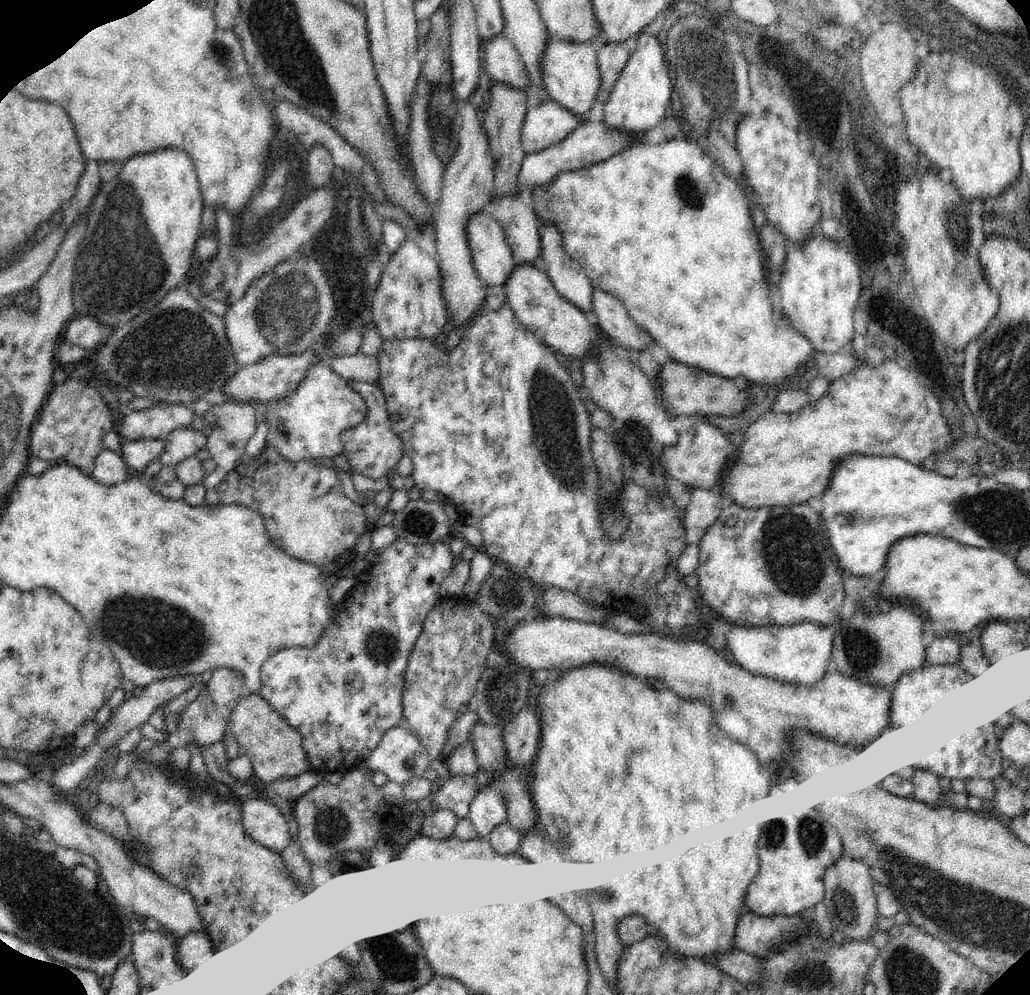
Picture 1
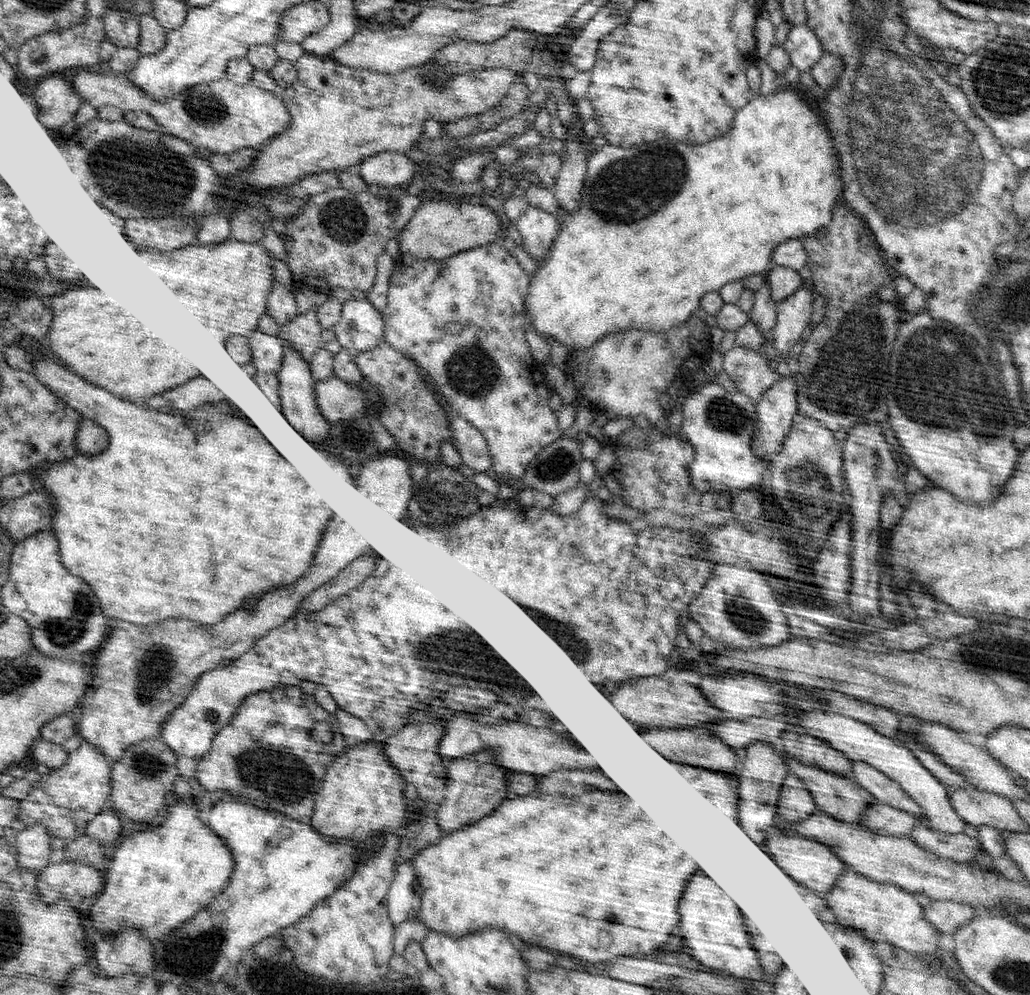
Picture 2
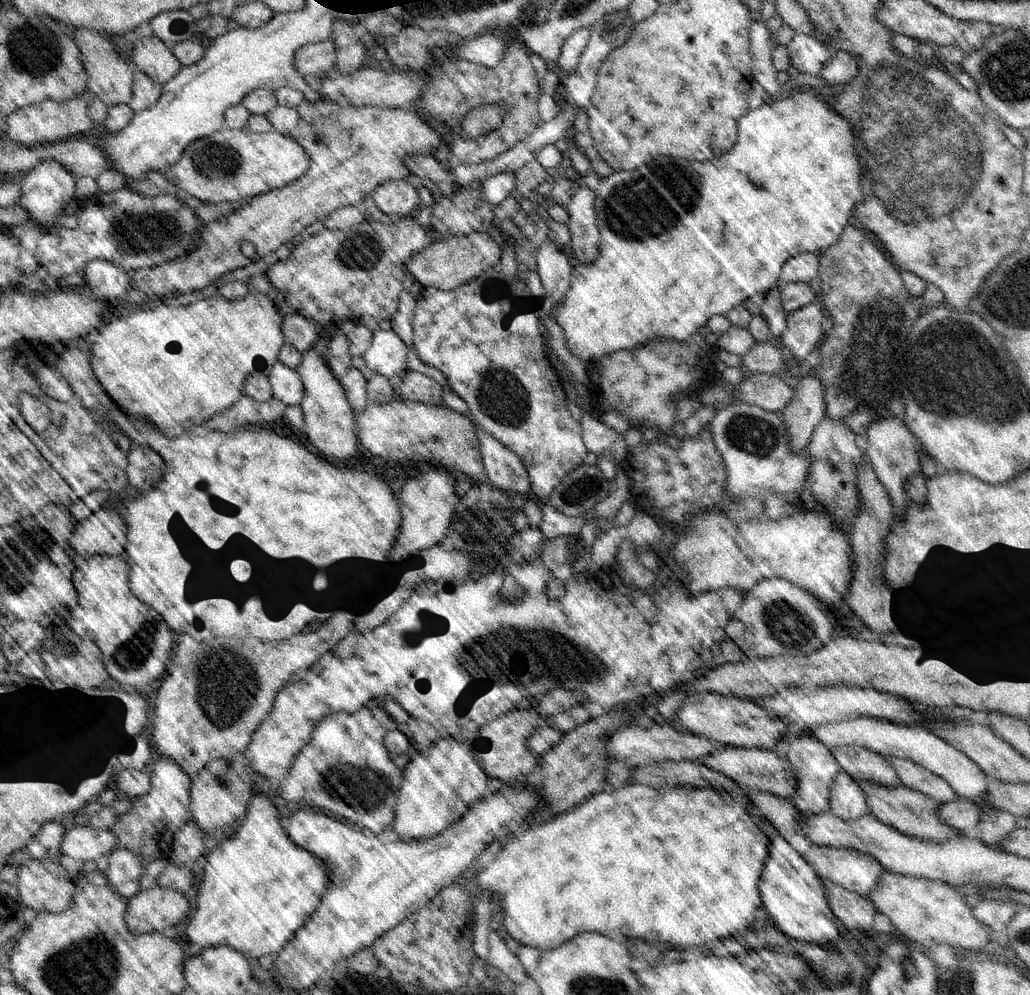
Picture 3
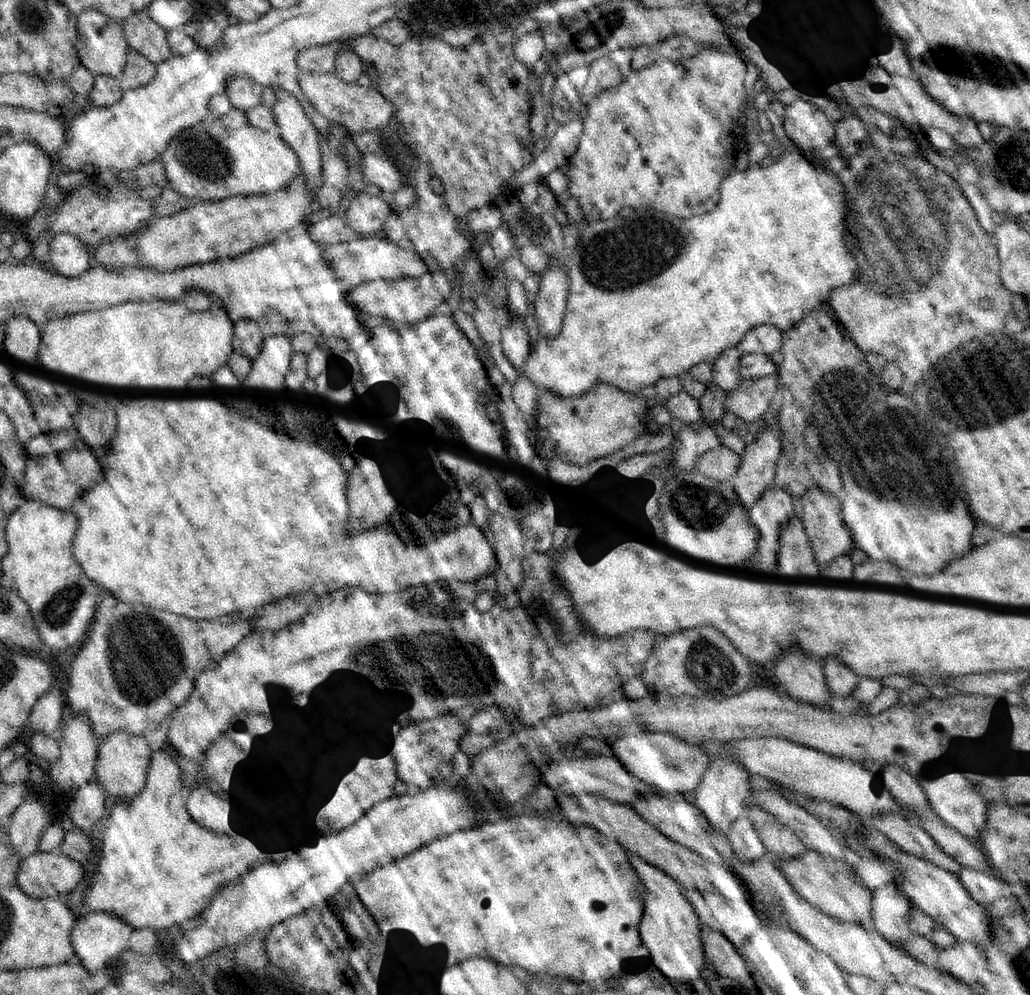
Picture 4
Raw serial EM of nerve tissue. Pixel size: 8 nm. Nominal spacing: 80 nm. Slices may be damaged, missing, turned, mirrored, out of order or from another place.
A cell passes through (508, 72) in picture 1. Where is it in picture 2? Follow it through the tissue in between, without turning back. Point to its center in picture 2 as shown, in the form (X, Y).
(882, 819)

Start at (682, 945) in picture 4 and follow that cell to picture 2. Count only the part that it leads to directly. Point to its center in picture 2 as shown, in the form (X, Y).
(710, 921)

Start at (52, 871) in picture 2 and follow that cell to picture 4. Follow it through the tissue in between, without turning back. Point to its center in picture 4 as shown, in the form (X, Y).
(48, 874)

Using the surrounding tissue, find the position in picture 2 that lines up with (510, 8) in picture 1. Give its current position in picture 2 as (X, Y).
(907, 857)

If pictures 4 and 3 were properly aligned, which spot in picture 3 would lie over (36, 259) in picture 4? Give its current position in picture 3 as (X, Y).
(71, 283)

